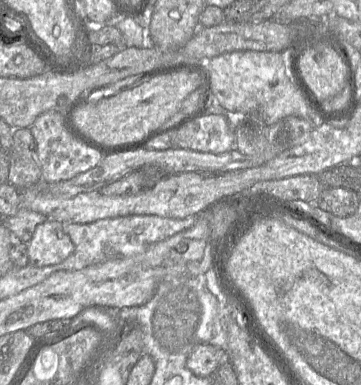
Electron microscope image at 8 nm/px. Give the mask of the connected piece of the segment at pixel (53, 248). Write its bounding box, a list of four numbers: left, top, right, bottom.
[26,220,74,267]

